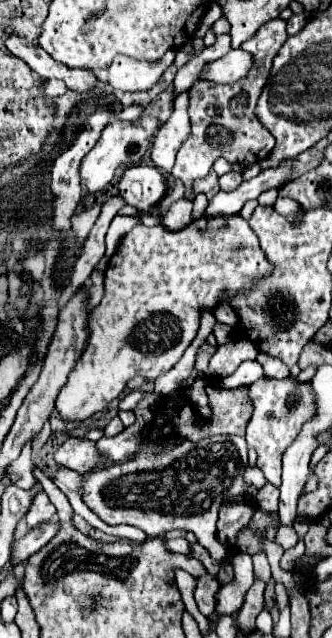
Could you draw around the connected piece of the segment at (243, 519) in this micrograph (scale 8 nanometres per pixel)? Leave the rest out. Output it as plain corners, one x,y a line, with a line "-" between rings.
227,504
227,508
221,508
217,524
217,540
225,544
229,550
233,550
235,534
249,524
253,512
255,512
253,504

